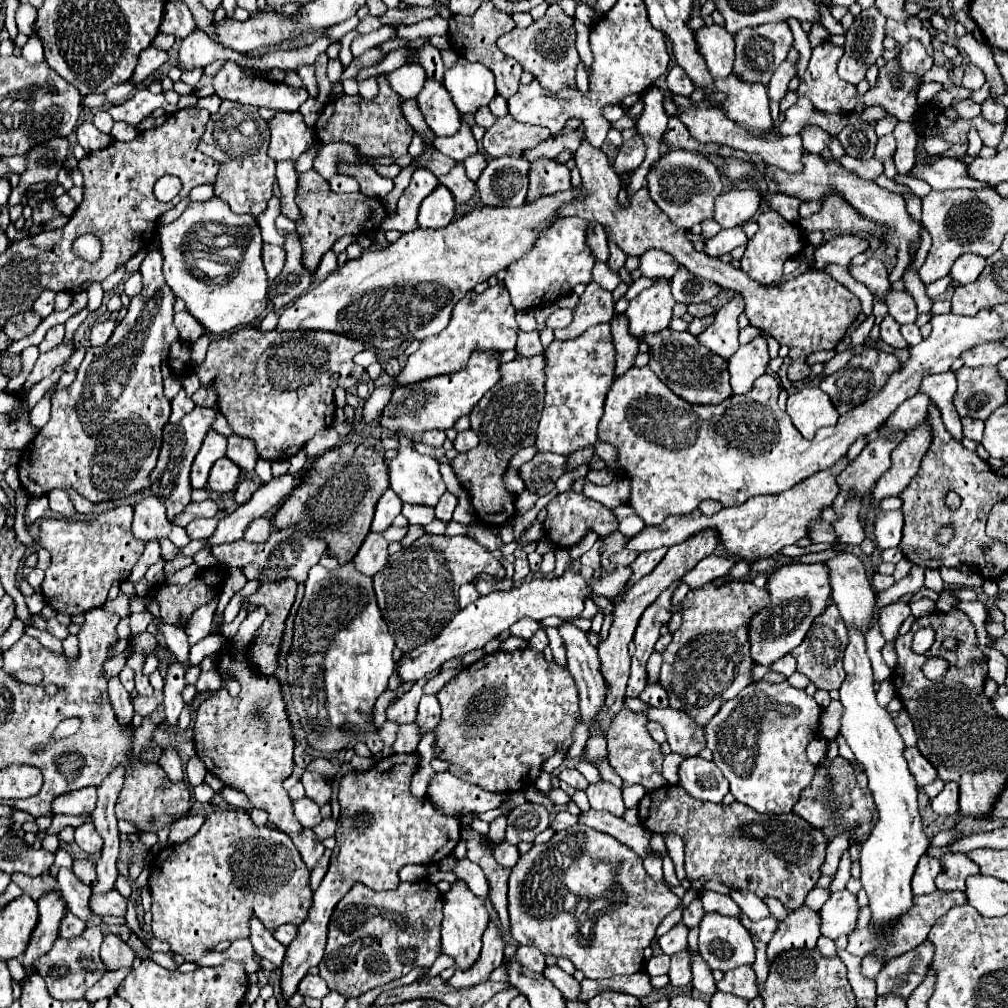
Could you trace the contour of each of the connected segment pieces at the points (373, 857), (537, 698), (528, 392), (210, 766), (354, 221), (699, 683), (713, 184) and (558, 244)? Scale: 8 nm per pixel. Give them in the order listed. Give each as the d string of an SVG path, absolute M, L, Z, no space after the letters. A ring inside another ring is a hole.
M392 753L378 763L374 763L368 771L350 771L340 779L340 791L338 791L338 801L340 801L340 819L338 819L338 829L336 829L336 847L330 859L330 869L326 877L322 879L320 887L314 891L314 903L310 907L310 913L306 921L298 927L296 941L290 943L286 961L282 967L282 991L284 997L288 999L302 977L308 973L310 967L318 965L324 953L326 945L326 927L332 915L332 909L336 903L348 893L348 889L354 883L364 883L366 887L374 891L386 891L386 889L396 889L400 883L400 869L404 865L432 865L434 861L442 861L448 857L454 847L460 841L460 831L462 831L462 817L460 815L444 815L440 813L428 797L414 797L410 793L410 781L414 773L418 771L418 755L416 753Z
M530 647L484 655L450 679L438 691L438 701L442 705L442 719L436 727L434 751L440 759L452 763L450 771L456 777L498 793L530 789L542 771L542 763L558 749L570 749L574 727L580 721L578 693L568 667L556 661L546 661L540 651Z
M544 355L500 365L500 381L488 391L470 413L470 427L478 433L480 445L458 455L450 465L456 477L468 487L472 505L486 525L500 525L514 517L514 497L504 489L502 473L508 459L522 447L534 445L544 403Z
M230 645L224 647L218 653L218 671L224 677L238 679L240 685L242 685L242 691L236 697L232 697L226 689L220 689L214 695L210 695L198 707L198 711L196 711L196 723L194 723L196 755L204 761L206 769L210 773L214 773L216 777L220 777L228 787L246 793L246 797L250 799L250 803L254 807L264 809L268 813L270 823L276 825L280 831L294 833L294 835L302 833L302 825L294 817L292 801L290 801L288 793L282 789L282 781L286 777L290 777L292 765L294 765L294 761L292 761L294 739L292 739L290 721L288 721L288 715L286 715L286 709L284 709L284 701L282 701L282 693L280 693L280 683L272 675L270 677L256 677L256 669L250 667L248 655L234 651Z
M310 169L298 177L296 205L304 215L304 223L296 227L304 249L302 261L312 271L318 267L322 255L334 245L334 241L344 235L370 235L378 231L380 221L386 217L386 207L380 203L380 199L370 199L362 193L334 193L328 181L316 169Z
M726 581L724 585L708 583L700 589L690 589L684 601L680 603L682 613L682 625L674 633L674 639L670 645L662 651L662 673L660 673L660 685L670 693L670 707L682 709L690 713L690 717L698 725L706 725L718 711L724 701L730 701L736 697L744 687L752 685L752 667L756 665L750 655L748 645L748 625L760 609L770 605L770 597L766 589L758 589L750 581Z
M670 151L656 165L650 167L646 177L652 201L672 219L672 223L680 229L692 229L692 225L702 223L704 219L712 219L712 205L716 197L722 193L722 179L716 167L700 153L692 151Z
M564 217L556 221L550 229L540 233L534 249L528 255L508 267L504 287L508 289L516 309L534 309L542 305L542 301L570 293L578 283L586 285L592 281L594 257L586 245L586 225L588 221L580 217Z

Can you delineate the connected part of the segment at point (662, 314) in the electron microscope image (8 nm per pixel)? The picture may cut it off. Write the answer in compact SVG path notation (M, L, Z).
M656 279L656 283L632 299L626 309L626 315L630 319L630 333L642 337L644 333L656 333L668 327L674 305L676 299L672 297L670 281Z

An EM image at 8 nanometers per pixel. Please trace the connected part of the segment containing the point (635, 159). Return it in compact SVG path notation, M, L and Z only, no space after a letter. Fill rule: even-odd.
M636 133L632 139L626 139L620 147L620 153L614 161L614 171L622 175L624 171L634 171L646 157L646 145L642 133Z

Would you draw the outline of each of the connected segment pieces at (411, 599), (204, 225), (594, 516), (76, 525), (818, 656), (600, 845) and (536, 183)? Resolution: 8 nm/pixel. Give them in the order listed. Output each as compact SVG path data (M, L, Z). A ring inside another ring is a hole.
M424 535L414 541L412 547L390 555L386 567L374 575L374 591L384 621L396 639L396 647L400 651L408 651L436 637L458 613L458 589L482 571L498 579L506 575L506 569L488 553L486 547L476 539L462 535Z
M218 197L190 201L176 221L164 225L166 283L206 331L228 333L266 311L268 277L262 269L262 245L256 217L232 213Z
M566 491L566 493L558 493L548 505L548 517L544 521L544 531L546 535L564 549L570 549L572 545L576 545L586 533L588 529L594 529L600 537L612 533L618 529L618 521L612 515L612 511L592 499L588 499L584 493L574 493L574 491Z
M130 505L106 509L90 521L64 521L46 517L40 523L40 535L36 543L48 549L52 555L52 563L42 581L44 599L54 611L70 617L102 607L108 599L112 581L126 581L144 551L144 541L136 541L136 537L132 537Z
M832 603L822 615L818 615L810 627L810 631L806 633L804 641L792 651L792 655L798 661L798 671L802 675L806 675L818 689L840 689L842 681L844 681L844 669L842 669L842 657L844 657L844 649L848 647L848 629L842 623L840 611L836 609L836 605Z
M576 823L574 827L570 829L564 829L564 831L556 831L554 837L544 843L544 845L534 845L528 853L520 855L518 863L514 865L512 873L510 873L510 889L508 889L508 901L510 901L510 933L514 937L514 941L518 945L532 945L536 949L540 949L544 955L554 955L556 959L564 957L564 959L570 959L576 969L580 969L588 979L608 979L608 977L614 977L614 975L632 975L636 971L640 971L644 967L644 947L648 947L656 935L656 929L660 925L660 921L672 913L678 905L680 905L680 897L676 897L672 893L672 889L668 887L666 881L654 881L640 857L636 857L636 853L632 853L632 849L628 849L628 845L616 841L616 837L612 835L606 835L606 833L600 833L600 831L594 831L590 827L584 827L580 823Z
M536 159L530 165L530 189L528 189L528 201L534 201L544 195L552 195L558 191L572 189L570 185L570 169L566 163L560 163L556 159Z

